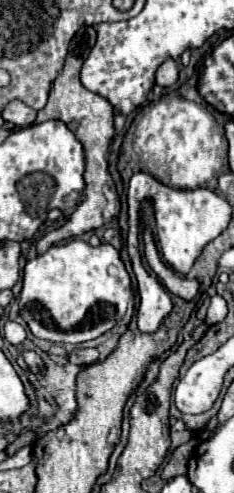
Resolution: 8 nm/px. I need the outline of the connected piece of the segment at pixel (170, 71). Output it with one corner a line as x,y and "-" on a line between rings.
173,58
165,60
155,73
155,83
159,86
171,86
177,82
177,78
179,78
179,68

